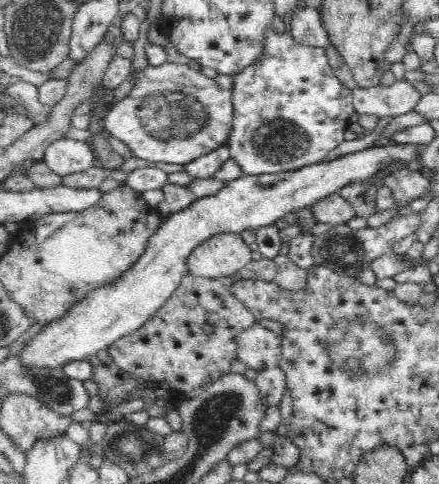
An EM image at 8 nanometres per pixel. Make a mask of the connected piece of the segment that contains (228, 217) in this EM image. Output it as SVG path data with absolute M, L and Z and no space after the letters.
M395 144L367 148L353 152L325 164L319 162L293 171L273 174L243 175L221 188L213 196L198 198L180 212L165 218L164 224L149 240L144 254L119 278L105 283L87 293L83 300L69 307L61 318L43 326L35 338L28 341L19 355L19 365L23 371L30 369L62 369L65 364L87 360L97 352L106 350L114 340L141 328L157 311L166 304L181 284L181 278L188 272L187 258L193 248L207 237L221 232L257 230L263 226L275 225L289 213L299 212L309 205L324 199L347 186L349 183L367 180L389 164L400 162L411 164L419 155L421 146Z

